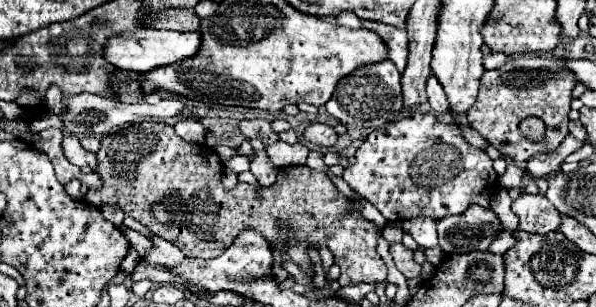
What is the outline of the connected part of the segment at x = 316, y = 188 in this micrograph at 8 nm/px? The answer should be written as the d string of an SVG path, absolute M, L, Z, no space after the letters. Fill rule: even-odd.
M155 121L133 123L117 133L105 135L101 139L97 159L99 159L97 175L103 179L103 189L89 191L87 201L93 203L95 207L105 203L119 205L127 215L137 219L141 225L149 227L155 235L177 245L185 253L185 257L193 257L193 259L219 257L239 233L243 233L245 229L253 229L261 233L271 245L273 267L281 267L283 265L281 257L287 255L301 271L313 273L315 265L309 255L309 245L313 245L315 249L327 247L333 253L333 261L341 267L341 279L339 279L341 287L351 283L379 285L387 279L387 267L375 249L377 239L381 237L381 229L375 223L367 221L361 213L357 213L351 207L349 199L337 191L331 177L323 171L315 171L307 165L285 167L277 171L277 181L271 187L263 187L263 185L253 187L249 183L239 183L235 189L225 191L221 185L219 155L207 145L193 145L183 141L171 125L155 123ZM165 191L181 191L181 207L177 207L177 223L173 223L173 227L163 227L153 219L153 215L149 215L149 203L153 203L153 199L161 199Z

